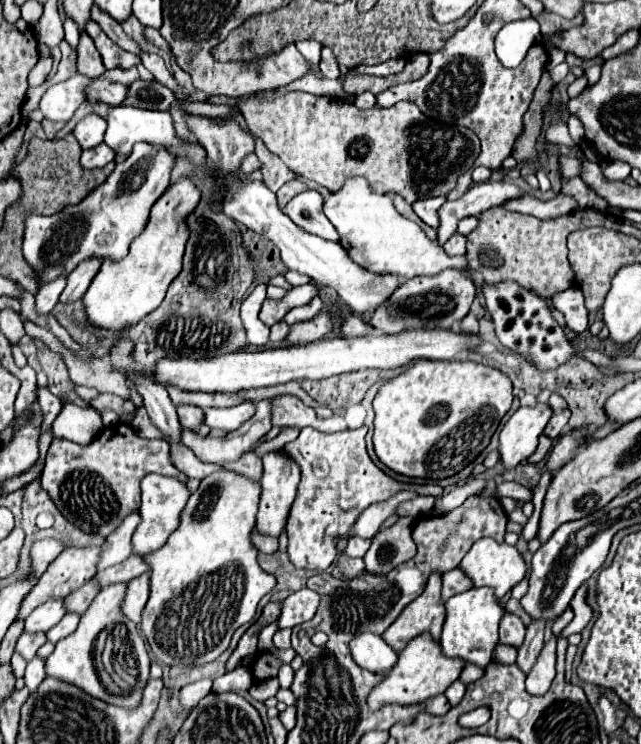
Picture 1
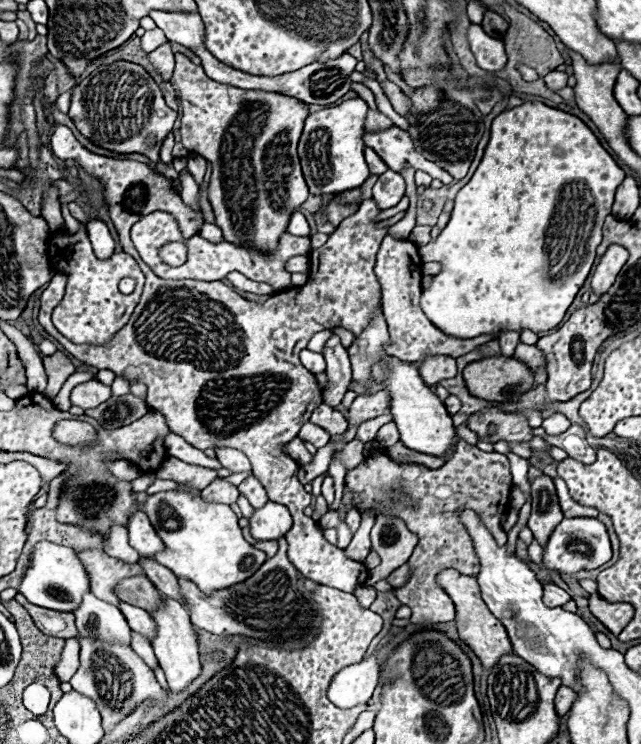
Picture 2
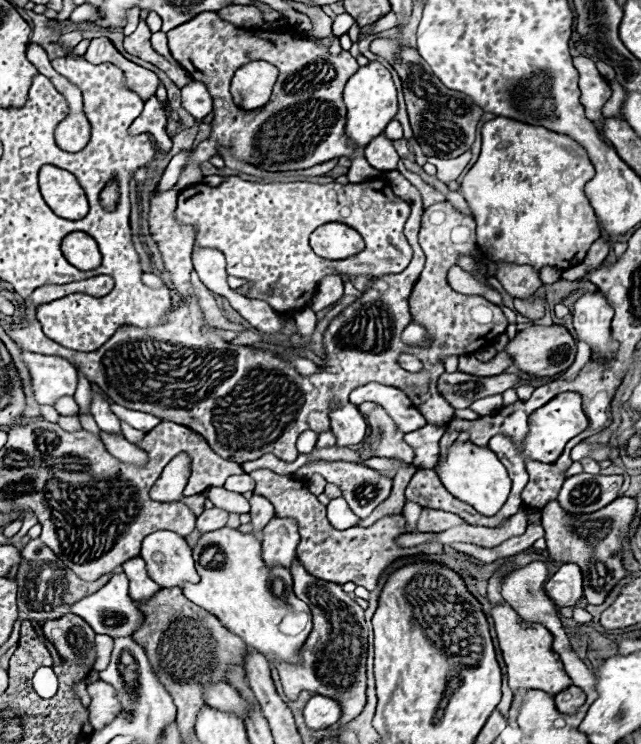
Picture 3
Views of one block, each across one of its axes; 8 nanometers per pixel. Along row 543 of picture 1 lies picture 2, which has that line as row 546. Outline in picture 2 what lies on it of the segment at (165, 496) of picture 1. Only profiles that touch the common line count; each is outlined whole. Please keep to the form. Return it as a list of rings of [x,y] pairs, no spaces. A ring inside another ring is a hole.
[[[138,510],[130,516],[128,520],[128,532],[130,532],[130,546],[142,556],[142,558],[152,558],[158,552],[164,550],[162,540],[156,536],[154,526],[150,524],[148,516]]]

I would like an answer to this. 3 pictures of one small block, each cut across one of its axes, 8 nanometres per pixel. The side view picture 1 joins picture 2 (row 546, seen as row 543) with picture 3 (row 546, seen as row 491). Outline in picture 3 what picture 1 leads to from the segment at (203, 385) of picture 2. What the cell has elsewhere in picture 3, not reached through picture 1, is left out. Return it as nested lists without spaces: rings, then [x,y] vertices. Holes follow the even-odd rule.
[[[266,468],[250,472],[250,478],[255,482],[254,494],[264,496],[274,504],[278,518],[292,518],[300,530],[300,544],[298,544],[298,562],[306,568],[306,572],[318,580],[346,584],[354,582],[356,586],[364,586],[368,590],[376,588],[376,582],[394,560],[406,556],[420,556],[420,554],[436,554],[444,546],[440,542],[426,542],[412,548],[402,548],[396,544],[400,534],[406,534],[406,520],[402,514],[398,516],[384,516],[376,520],[376,524],[362,528],[354,526],[348,530],[336,530],[330,526],[326,518],[324,504],[308,490],[306,480],[296,480],[289,476],[281,476]]]

